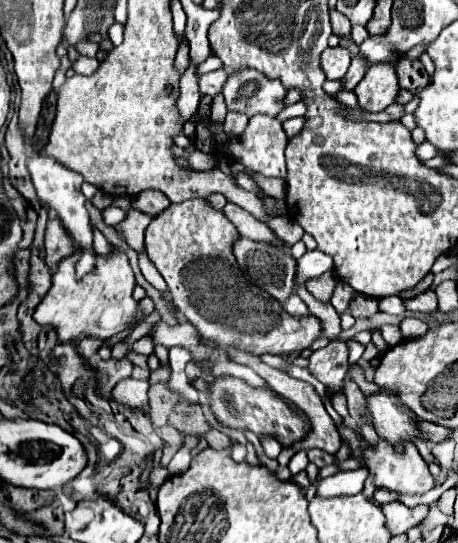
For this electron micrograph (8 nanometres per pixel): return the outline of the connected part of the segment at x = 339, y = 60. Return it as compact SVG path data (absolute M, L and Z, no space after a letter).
M335 46L327 48L321 54L321 68L327 76L327 80L339 80L347 74L347 68L351 64L351 54L345 46Z

